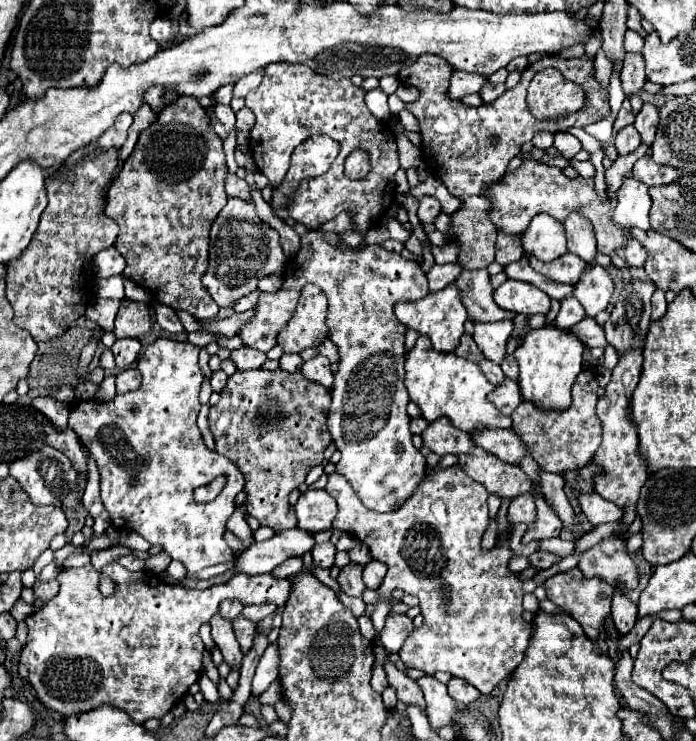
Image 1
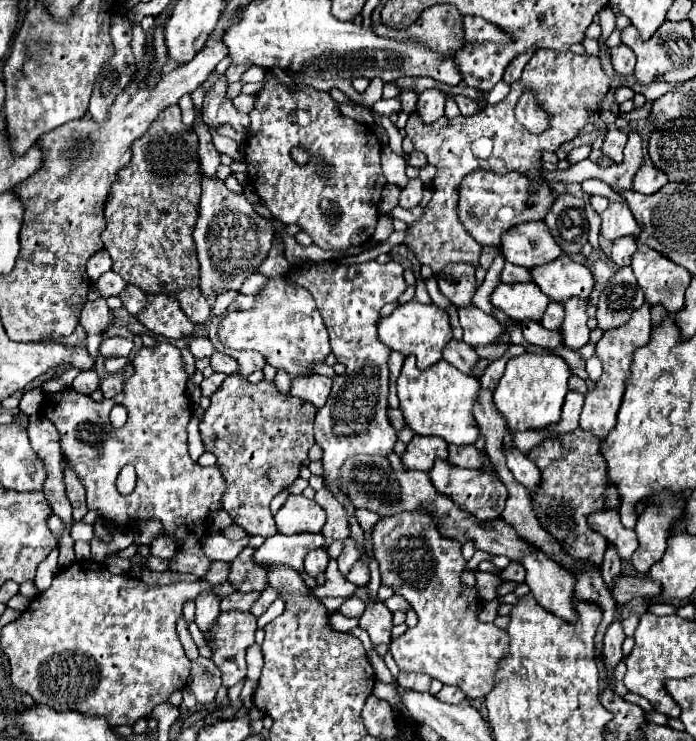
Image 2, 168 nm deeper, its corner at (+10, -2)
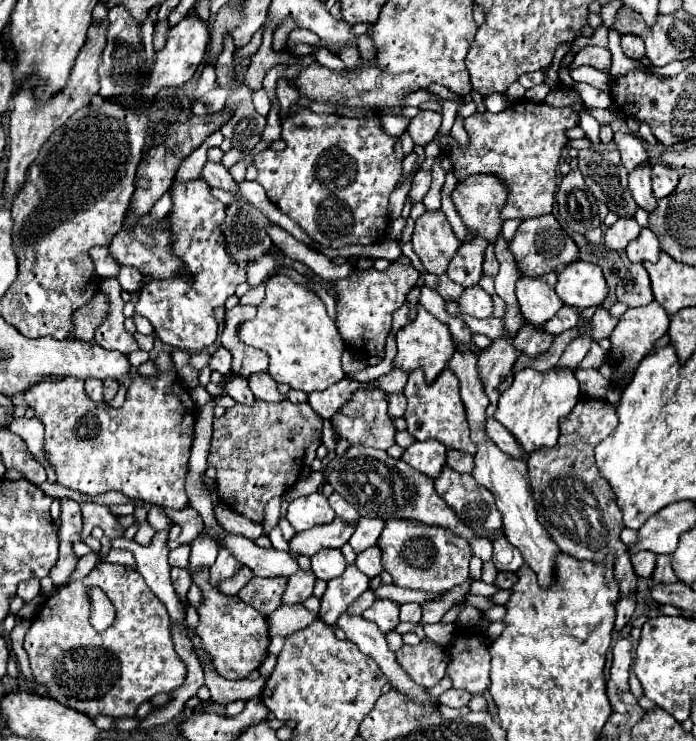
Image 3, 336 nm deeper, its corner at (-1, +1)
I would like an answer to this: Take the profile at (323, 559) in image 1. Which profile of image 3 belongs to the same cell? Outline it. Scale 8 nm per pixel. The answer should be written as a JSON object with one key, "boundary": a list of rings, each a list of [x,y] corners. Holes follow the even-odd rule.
{"boundary":[[[322,549],[310,561],[312,561],[314,575],[324,581],[330,581],[330,579],[342,575],[342,571],[346,569],[346,561],[344,561],[344,555],[340,549]]]}

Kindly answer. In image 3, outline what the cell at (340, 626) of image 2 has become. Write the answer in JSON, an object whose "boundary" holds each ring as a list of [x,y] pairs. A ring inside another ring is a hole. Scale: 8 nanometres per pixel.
{"boundary":[[[348,565],[340,577],[328,581],[328,589],[322,595],[322,603],[320,603],[320,617],[334,627],[338,617],[346,613],[348,605],[358,595],[362,595],[368,587],[370,587],[370,579],[364,573],[360,573],[356,565]]]}

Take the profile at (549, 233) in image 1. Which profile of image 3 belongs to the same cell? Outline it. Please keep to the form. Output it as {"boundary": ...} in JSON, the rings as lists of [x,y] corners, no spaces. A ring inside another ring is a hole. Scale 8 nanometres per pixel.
{"boundary":[[[542,215],[542,217],[536,217],[536,219],[524,219],[520,223],[520,227],[516,229],[516,235],[512,239],[510,251],[512,251],[514,259],[516,259],[522,275],[528,275],[528,277],[546,275],[546,273],[556,271],[558,267],[564,267],[564,265],[578,259],[576,243],[560,229],[554,215]]]}

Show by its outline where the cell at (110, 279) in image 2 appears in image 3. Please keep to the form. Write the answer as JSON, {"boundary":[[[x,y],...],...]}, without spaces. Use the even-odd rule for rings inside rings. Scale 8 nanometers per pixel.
{"boundary":[[[108,277],[108,279],[102,279],[100,283],[100,291],[104,295],[108,295],[108,315],[106,319],[98,325],[96,329],[96,335],[94,335],[94,341],[104,347],[104,349],[114,349],[114,351],[120,351],[122,355],[130,355],[132,351],[138,351],[138,343],[136,339],[132,337],[132,333],[128,333],[124,329],[124,315],[122,315],[122,309],[124,309],[124,301],[120,297],[122,293],[122,285],[116,277]]]}

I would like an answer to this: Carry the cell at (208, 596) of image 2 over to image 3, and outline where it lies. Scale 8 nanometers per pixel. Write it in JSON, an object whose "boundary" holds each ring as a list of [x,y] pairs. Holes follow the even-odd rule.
{"boundary":[[[220,545],[218,559],[216,559],[216,563],[210,567],[210,579],[208,579],[210,585],[212,585],[214,589],[218,589],[220,581],[230,579],[240,567],[242,567],[240,561],[236,561],[236,559],[232,557],[232,553],[228,553],[228,549],[226,549],[224,545]]]}

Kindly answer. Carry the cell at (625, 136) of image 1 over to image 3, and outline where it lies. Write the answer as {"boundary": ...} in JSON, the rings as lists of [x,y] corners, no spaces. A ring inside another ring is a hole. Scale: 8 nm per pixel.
{"boundary":[[[614,133],[614,141],[616,147],[622,155],[622,165],[632,171],[634,167],[638,167],[640,163],[648,161],[648,153],[644,149],[644,141],[632,133]]]}

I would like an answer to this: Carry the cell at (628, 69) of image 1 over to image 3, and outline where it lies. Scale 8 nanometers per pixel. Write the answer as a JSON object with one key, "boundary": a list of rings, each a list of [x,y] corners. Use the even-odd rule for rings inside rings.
{"boundary":[[[622,35],[622,51],[630,59],[642,59],[646,55],[642,39],[636,35]]]}

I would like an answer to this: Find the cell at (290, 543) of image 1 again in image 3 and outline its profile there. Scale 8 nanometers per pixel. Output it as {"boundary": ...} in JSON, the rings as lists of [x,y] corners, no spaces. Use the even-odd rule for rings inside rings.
{"boundary":[[[334,519],[332,523],[328,525],[318,525],[318,527],[312,527],[308,531],[302,531],[302,533],[296,533],[288,545],[290,545],[290,553],[294,555],[306,555],[306,557],[312,557],[316,555],[320,549],[326,549],[326,547],[334,547],[334,549],[340,549],[344,543],[348,543],[350,535],[354,533],[354,527],[346,525],[344,521],[340,519]]]}

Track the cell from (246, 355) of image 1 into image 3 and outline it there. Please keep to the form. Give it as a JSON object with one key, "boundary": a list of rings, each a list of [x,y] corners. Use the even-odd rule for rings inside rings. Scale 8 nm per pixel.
{"boundary":[[[218,347],[212,353],[212,359],[208,365],[212,371],[228,375],[228,373],[232,373],[232,353],[228,353],[228,349],[224,349],[224,347]]]}

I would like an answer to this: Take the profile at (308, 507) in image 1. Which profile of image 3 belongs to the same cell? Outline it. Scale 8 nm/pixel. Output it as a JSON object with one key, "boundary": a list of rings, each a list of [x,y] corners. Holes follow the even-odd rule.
{"boundary":[[[312,493],[298,497],[288,505],[286,519],[296,531],[306,531],[314,525],[324,525],[334,519],[334,509],[328,505],[328,499],[322,493]]]}

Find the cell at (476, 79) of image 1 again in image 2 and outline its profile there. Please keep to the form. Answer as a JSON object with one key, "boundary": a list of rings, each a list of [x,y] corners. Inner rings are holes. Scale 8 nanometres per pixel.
{"boundary":[[[425,90],[419,94],[417,100],[417,116],[423,124],[433,124],[443,116],[443,106],[445,106],[445,94],[441,90]]]}

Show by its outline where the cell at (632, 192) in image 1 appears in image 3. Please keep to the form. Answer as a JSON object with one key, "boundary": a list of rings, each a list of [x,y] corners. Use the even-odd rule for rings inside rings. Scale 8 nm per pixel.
{"boundary":[[[618,217],[618,221],[604,233],[604,243],[612,251],[622,251],[626,245],[640,235],[640,225],[634,217]]]}

